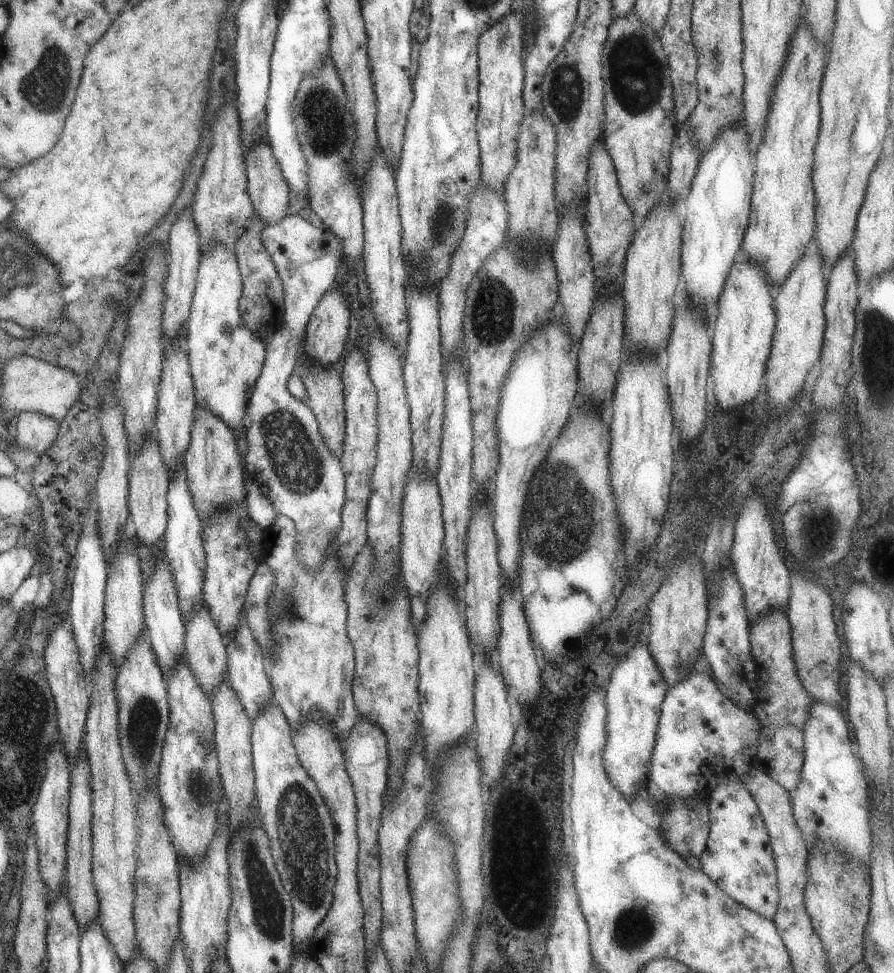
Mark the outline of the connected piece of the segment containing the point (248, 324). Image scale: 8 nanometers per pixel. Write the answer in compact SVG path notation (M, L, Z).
M254 212L250 224L234 244L234 254L238 260L238 271L242 280L241 296L238 298L238 311L242 325L256 337L259 337L259 332L265 329L274 332L284 311L281 279L275 270L268 250L260 240L260 232L263 227L265 227L264 222Z

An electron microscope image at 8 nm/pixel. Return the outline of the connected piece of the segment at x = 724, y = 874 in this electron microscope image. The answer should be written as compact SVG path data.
M727 781L713 788L705 804L710 827L706 847L698 856L700 871L735 902L772 920L778 905L776 864L768 844L767 829L755 801L743 783Z

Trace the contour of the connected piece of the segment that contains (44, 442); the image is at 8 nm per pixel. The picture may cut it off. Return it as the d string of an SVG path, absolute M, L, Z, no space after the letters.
M21 411L17 416L15 437L10 438L10 443L27 447L36 458L41 456L57 436L58 421L36 412Z

